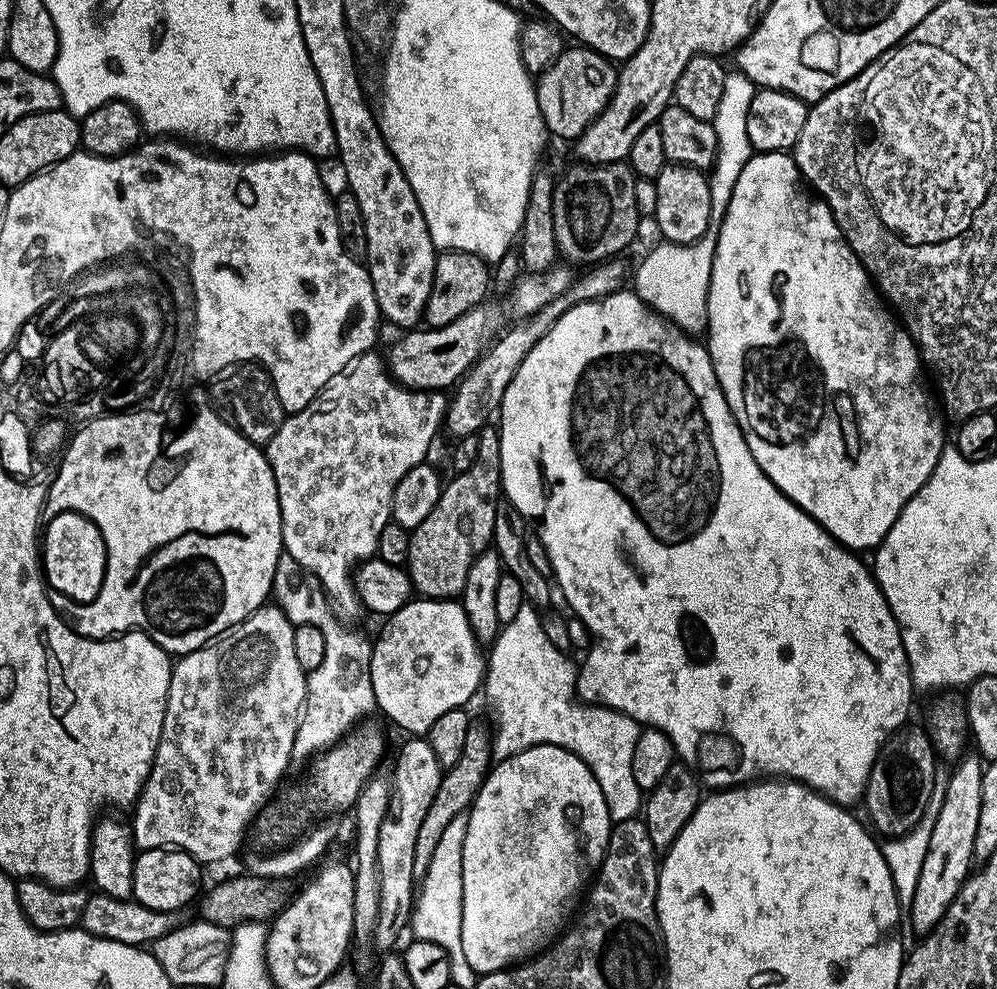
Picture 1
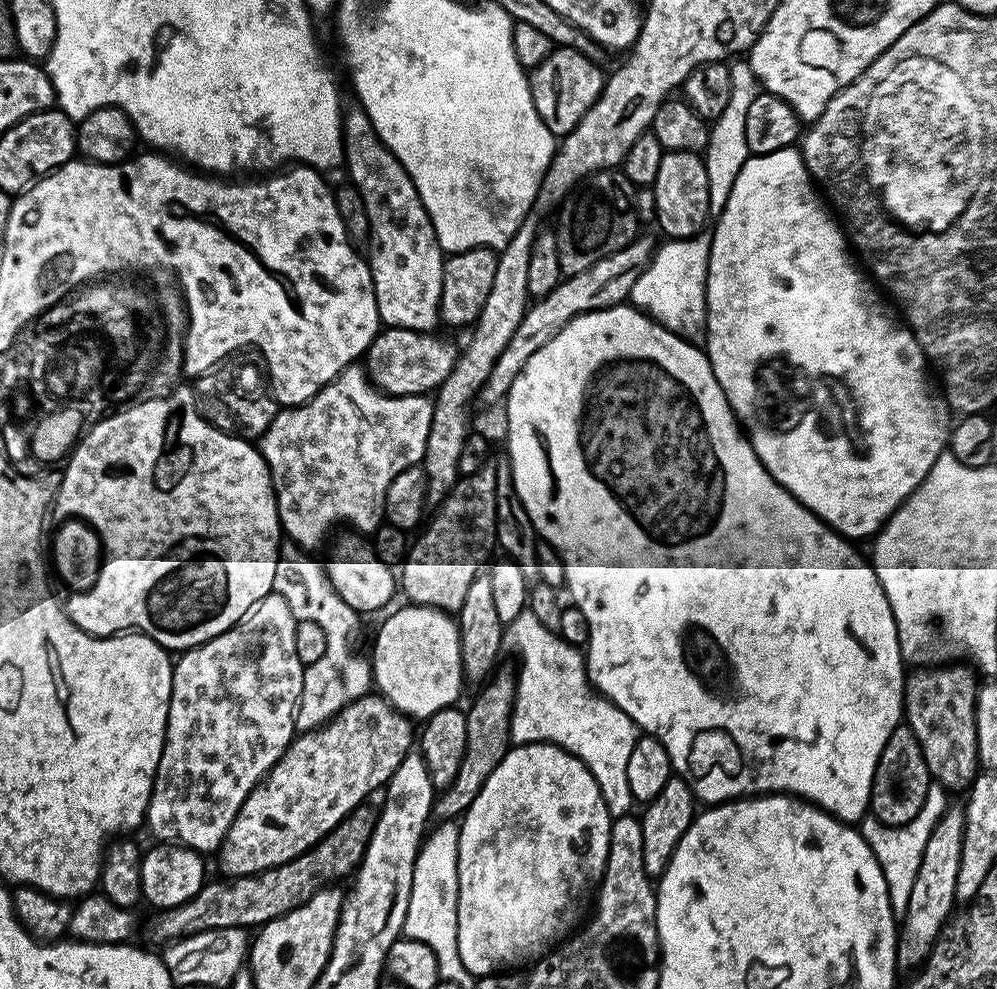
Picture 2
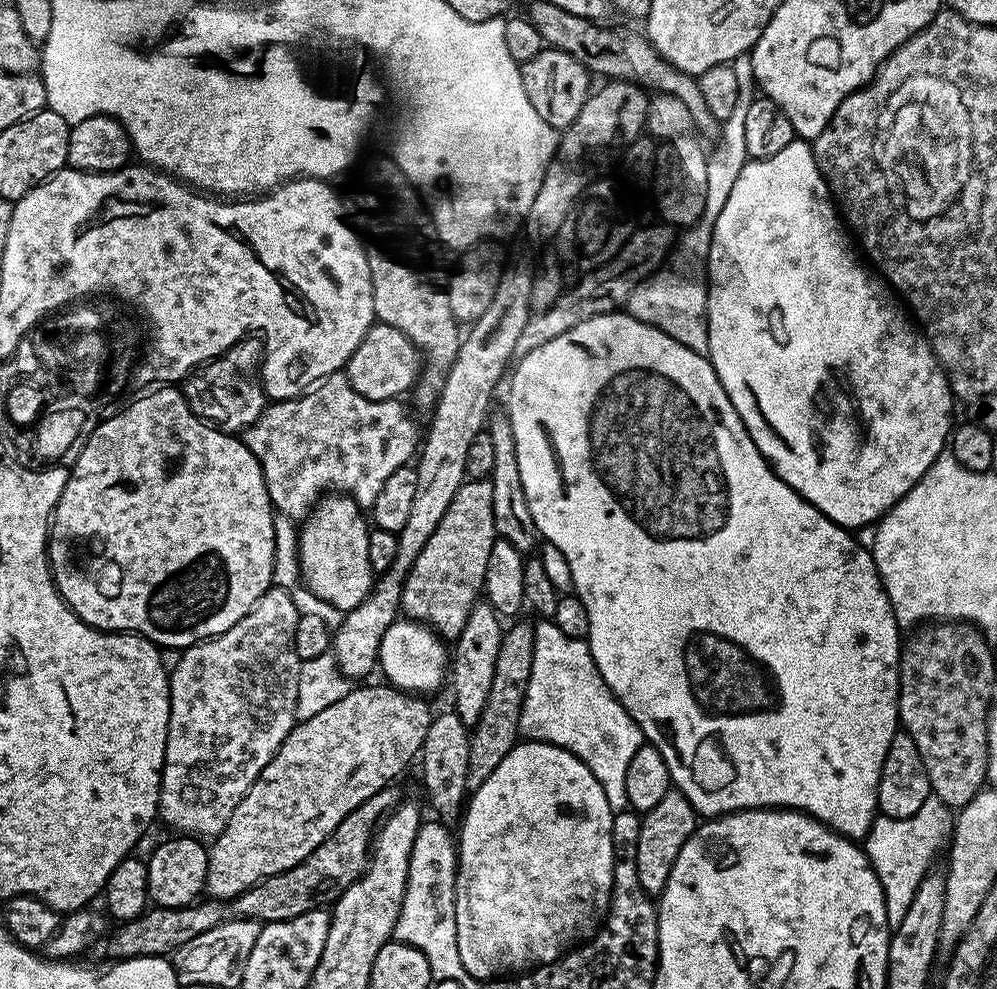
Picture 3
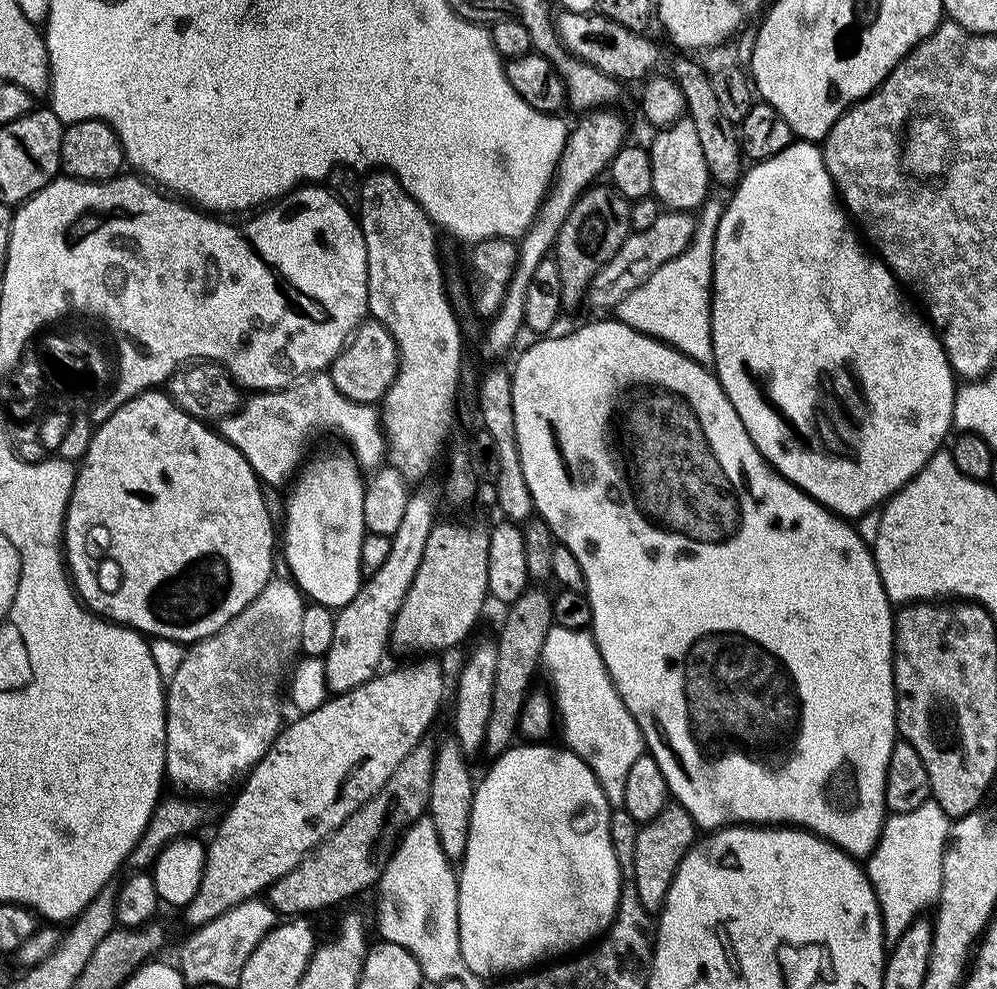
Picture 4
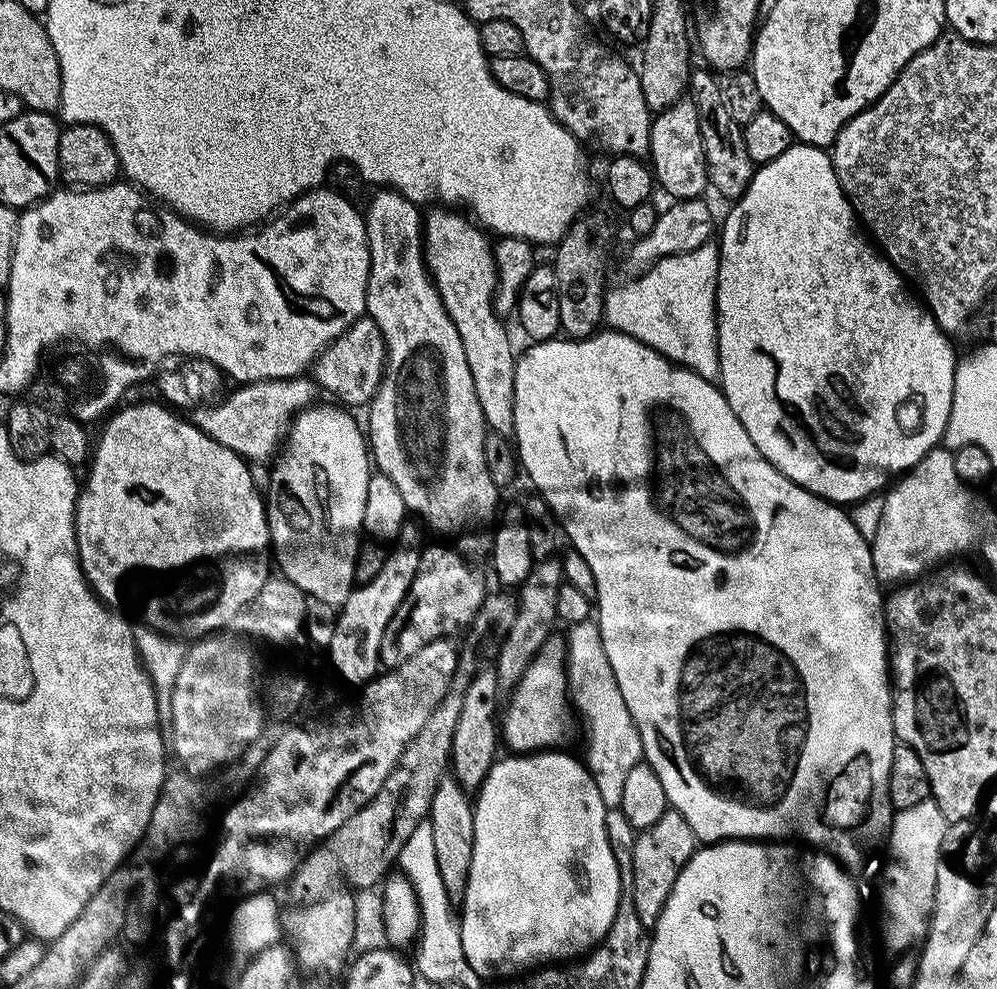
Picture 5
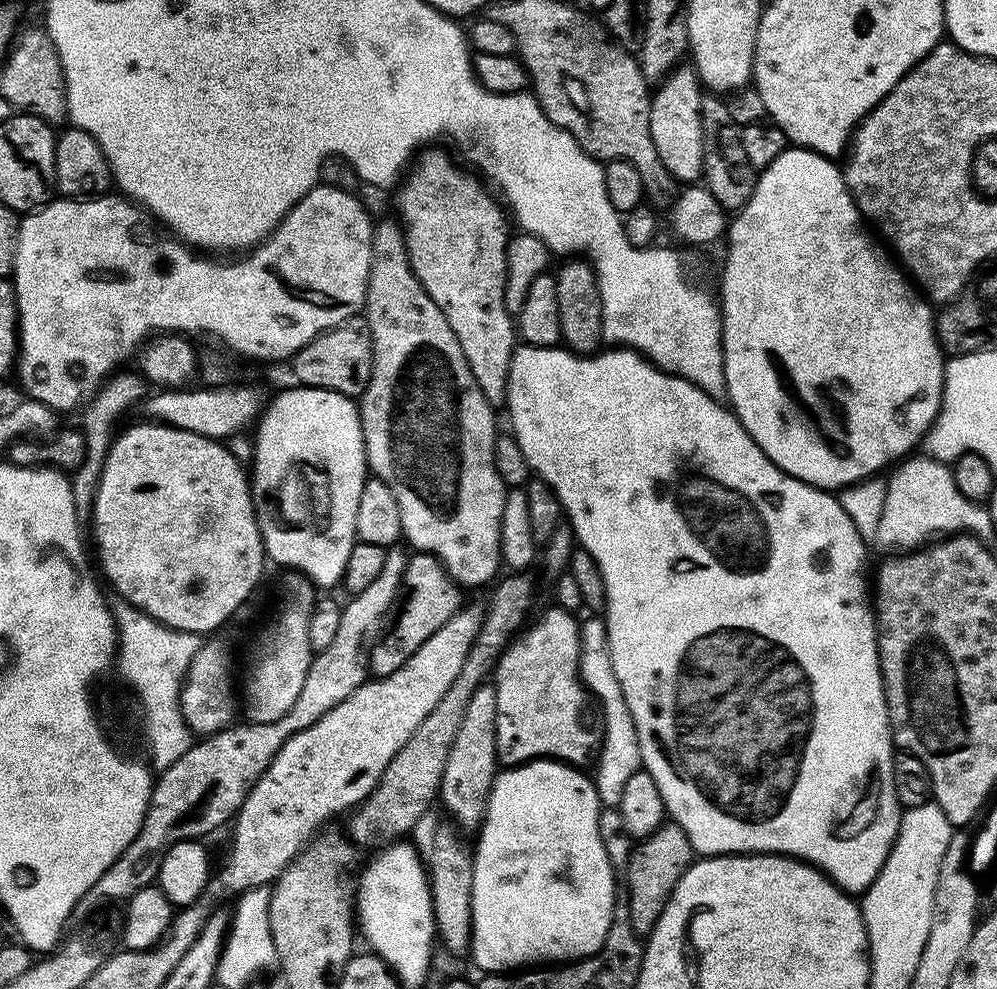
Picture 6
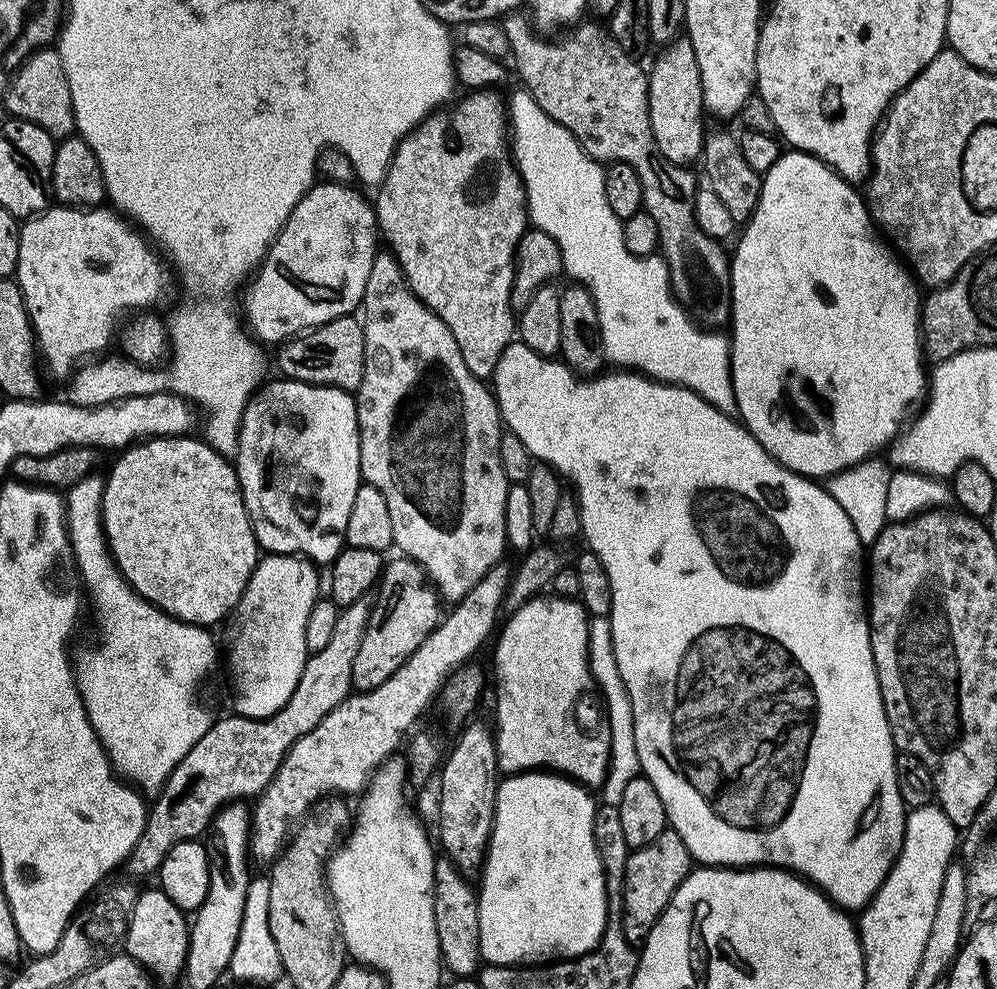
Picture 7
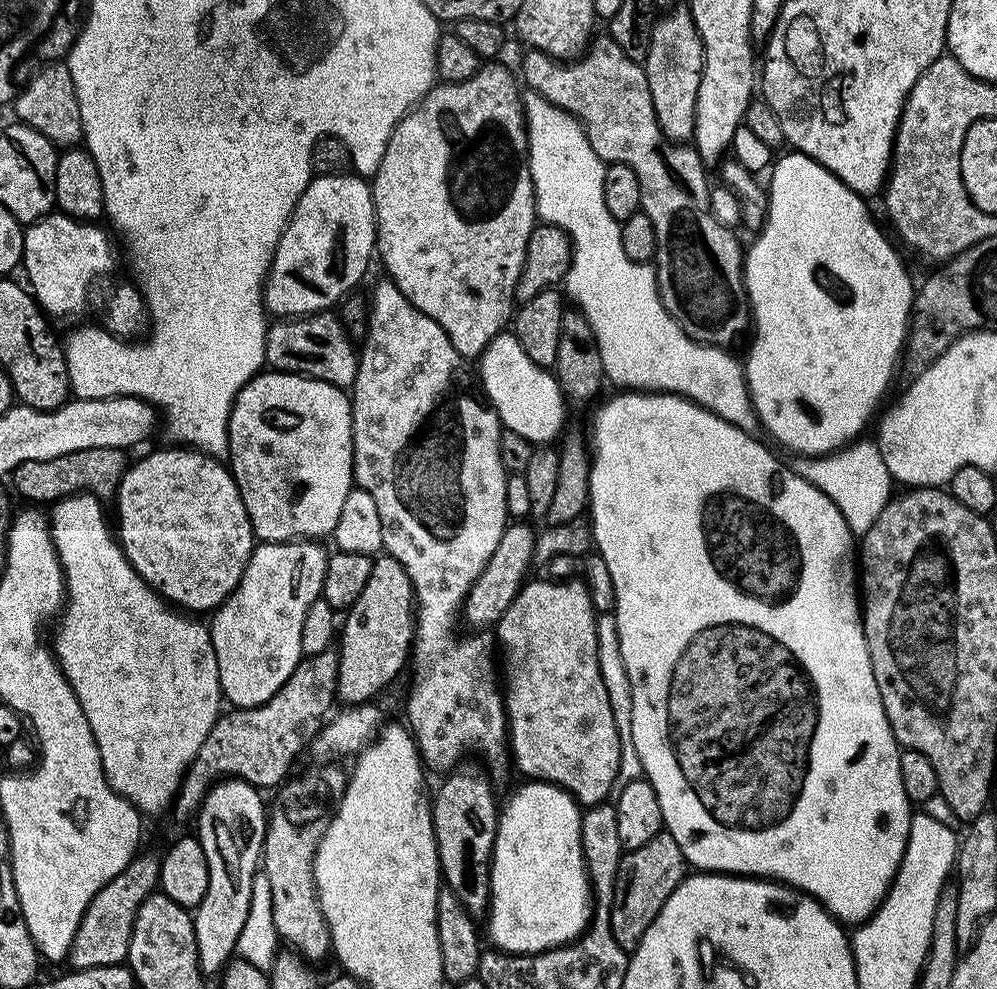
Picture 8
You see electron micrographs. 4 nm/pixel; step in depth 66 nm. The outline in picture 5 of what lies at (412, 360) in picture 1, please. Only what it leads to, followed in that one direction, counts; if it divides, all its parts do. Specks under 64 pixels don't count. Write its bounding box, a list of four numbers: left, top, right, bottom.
[310,314,385,410]

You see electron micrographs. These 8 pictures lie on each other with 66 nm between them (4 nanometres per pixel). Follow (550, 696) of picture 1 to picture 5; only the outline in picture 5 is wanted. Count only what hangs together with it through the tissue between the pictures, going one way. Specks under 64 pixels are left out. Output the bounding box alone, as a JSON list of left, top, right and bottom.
[567,618,644,808]

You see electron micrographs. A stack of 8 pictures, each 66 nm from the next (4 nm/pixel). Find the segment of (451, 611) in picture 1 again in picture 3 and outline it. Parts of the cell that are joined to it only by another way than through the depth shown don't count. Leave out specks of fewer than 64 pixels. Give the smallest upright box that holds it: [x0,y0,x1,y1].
[379,618,450,694]

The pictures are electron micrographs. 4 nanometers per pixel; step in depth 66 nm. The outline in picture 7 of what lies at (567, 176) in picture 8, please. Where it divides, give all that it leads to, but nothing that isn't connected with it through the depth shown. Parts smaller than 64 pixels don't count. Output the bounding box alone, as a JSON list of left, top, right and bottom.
[506,95,736,414]

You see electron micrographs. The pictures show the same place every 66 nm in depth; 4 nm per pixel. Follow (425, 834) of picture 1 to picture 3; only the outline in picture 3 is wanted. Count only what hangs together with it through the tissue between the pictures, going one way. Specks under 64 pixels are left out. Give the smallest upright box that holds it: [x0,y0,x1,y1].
[466,623,536,790]

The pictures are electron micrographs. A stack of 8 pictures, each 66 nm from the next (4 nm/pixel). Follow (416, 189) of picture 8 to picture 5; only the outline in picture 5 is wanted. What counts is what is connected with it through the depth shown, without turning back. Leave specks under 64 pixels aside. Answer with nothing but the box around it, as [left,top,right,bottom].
[423,216,518,437]

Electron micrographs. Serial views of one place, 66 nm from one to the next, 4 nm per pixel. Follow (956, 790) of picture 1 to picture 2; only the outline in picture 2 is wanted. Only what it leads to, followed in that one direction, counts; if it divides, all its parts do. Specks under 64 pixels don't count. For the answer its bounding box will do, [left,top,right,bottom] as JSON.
[896,806,964,970]

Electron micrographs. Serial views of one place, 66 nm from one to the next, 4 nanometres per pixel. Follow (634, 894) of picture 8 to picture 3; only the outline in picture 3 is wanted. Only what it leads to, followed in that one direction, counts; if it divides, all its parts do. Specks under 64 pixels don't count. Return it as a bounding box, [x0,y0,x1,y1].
[636,786,698,898]

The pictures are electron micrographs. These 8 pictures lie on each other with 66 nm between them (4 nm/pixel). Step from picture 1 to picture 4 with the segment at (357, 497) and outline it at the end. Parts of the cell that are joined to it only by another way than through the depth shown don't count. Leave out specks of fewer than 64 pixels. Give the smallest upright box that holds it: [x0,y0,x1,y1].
[222,374,385,489]

